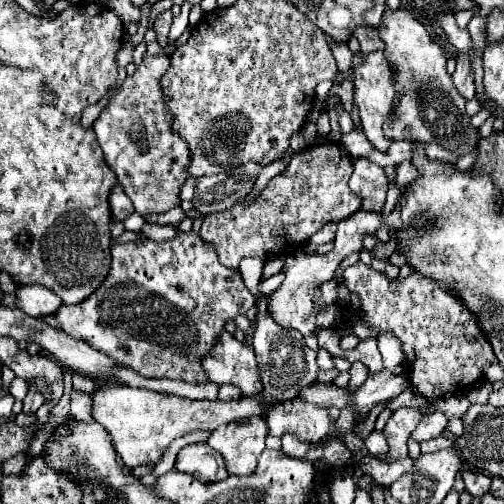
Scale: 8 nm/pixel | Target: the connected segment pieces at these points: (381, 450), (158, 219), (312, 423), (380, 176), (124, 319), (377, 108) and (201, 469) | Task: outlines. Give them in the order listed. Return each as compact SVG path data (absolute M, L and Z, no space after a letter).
M372 431L364 440L368 453L377 459L382 459L388 452L388 443L382 432Z
M181 207L177 209L171 209L171 211L165 211L165 213L157 213L157 215L147 215L143 217L145 223L155 223L155 225L175 225L179 223L181 219L185 219L185 213Z
M301 397L273 405L273 409L267 413L267 427L269 435L283 437L285 433L293 433L301 441L309 443L317 443L327 435L339 433L329 409L309 405L307 401L301 401Z
M361 159L355 163L355 171L351 175L349 187L361 197L361 209L380 211L387 195L387 175L385 171L371 163L369 159Z
M177 233L167 241L137 241L111 247L111 269L97 291L79 305L61 305L55 319L73 339L85 341L89 347L105 353L117 365L131 367L143 377L165 377L189 383L205 383L207 375L201 359L211 351L223 325L237 315L245 315L255 305L255 297L247 291L239 273L223 267L215 247L201 241L199 233Z
M373 51L363 55L361 65L357 65L353 69L353 87L355 87L355 97L353 97L353 105L359 109L359 117L361 117L361 125L363 131L367 135L367 139L371 141L371 145L375 145L379 151L387 151L391 141L383 135L381 125L385 121L385 117L391 113L393 109L393 99L395 99L395 85L393 85L393 71L389 67L389 61L385 59L383 51Z
M207 443L185 445L177 455L175 469L195 475L199 481L223 481L229 477L223 457Z

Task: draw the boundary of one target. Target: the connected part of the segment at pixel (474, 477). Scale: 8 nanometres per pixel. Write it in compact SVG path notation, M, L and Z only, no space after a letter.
M463 471L461 473L463 481L465 481L465 491L473 497L481 497L489 491L489 485L491 485L491 479L487 475L481 475L481 473L471 473L471 471Z

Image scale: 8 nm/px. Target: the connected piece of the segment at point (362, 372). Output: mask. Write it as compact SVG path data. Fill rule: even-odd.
M353 363L351 371L349 371L351 379L349 379L349 389L359 389L363 383L365 383L365 377L367 377L367 367L363 363Z

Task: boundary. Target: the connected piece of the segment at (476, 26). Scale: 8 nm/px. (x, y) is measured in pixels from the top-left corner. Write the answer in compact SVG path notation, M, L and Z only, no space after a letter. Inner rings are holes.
M475 15L473 19L471 19L471 23L467 25L467 29L469 29L469 33L471 33L471 39L473 39L473 45L477 47L477 49L485 49L485 17L479 17L479 15Z

